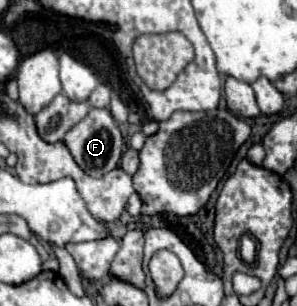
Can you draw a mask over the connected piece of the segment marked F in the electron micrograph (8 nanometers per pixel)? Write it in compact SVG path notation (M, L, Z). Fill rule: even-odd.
M91 109L89 115L77 123L63 141L69 149L69 153L73 155L75 163L91 177L101 177L109 171L113 171L119 165L121 159L121 147L123 147L123 139L121 139L121 131L117 127L117 121L113 119L113 115L109 113L109 109Z

